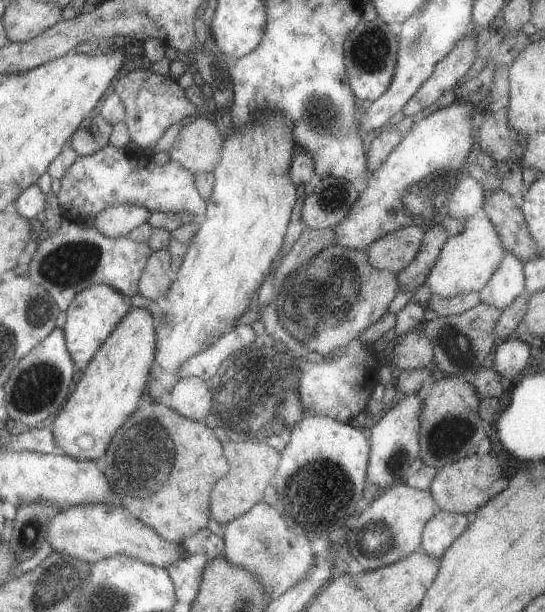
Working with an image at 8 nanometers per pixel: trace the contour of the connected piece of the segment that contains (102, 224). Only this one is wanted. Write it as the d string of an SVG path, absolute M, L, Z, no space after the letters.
M115 205L102 210L95 218L94 227L106 237L127 237L127 234L150 215L145 207L131 205Z

